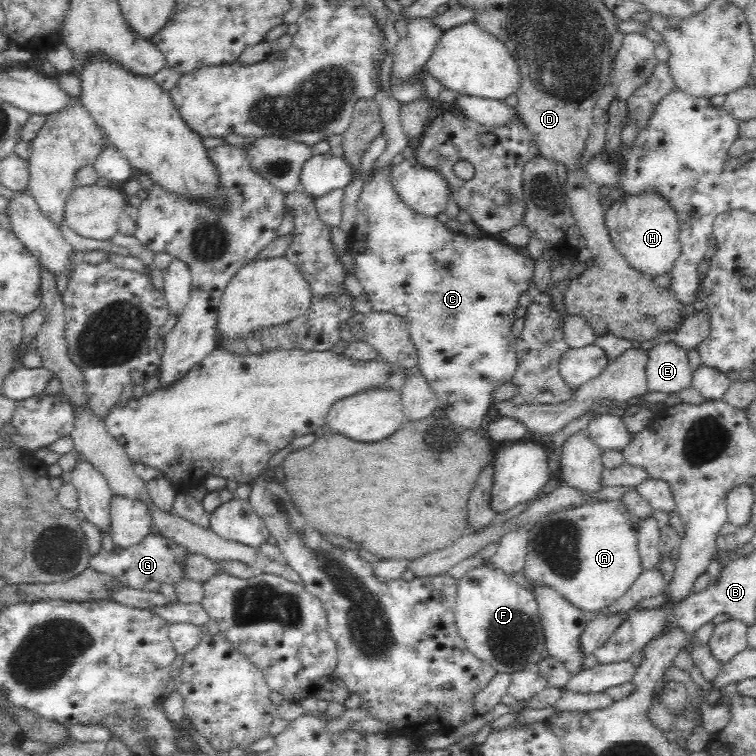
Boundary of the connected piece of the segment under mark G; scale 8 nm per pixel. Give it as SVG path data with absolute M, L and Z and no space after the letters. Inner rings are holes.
M157 533L146 536L138 544L126 548L120 554L108 553L101 549L90 558L93 570L114 576L114 579L124 583L124 586L143 591L158 592L161 583L173 584L185 577L184 569L180 568L180 556L184 552L174 552L174 542Z

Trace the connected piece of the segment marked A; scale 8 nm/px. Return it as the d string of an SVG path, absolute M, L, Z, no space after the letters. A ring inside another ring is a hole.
M621 499L595 501L549 513L538 520L534 526L529 526L527 554L521 572L535 584L556 590L572 606L588 614L599 612L626 594L626 591L644 570L637 542L640 522L641 520L630 513Z

